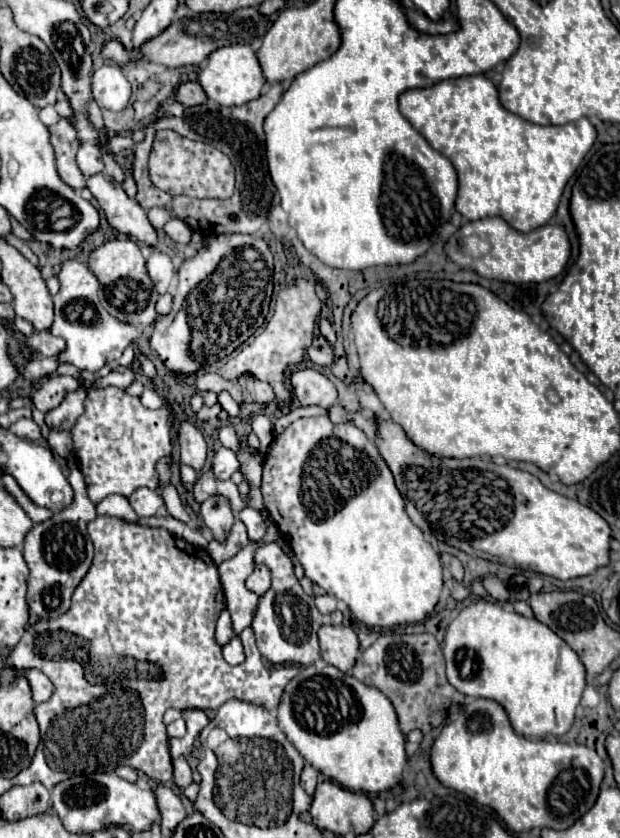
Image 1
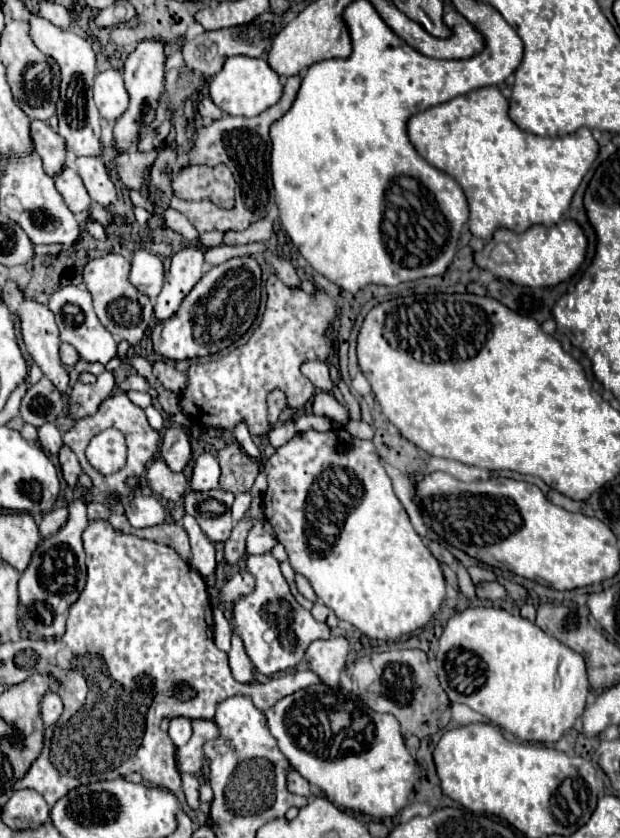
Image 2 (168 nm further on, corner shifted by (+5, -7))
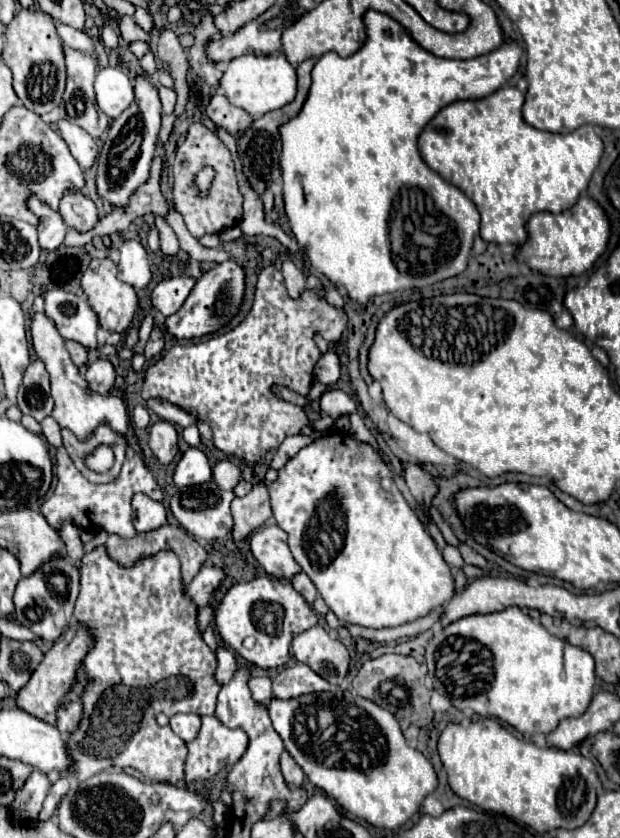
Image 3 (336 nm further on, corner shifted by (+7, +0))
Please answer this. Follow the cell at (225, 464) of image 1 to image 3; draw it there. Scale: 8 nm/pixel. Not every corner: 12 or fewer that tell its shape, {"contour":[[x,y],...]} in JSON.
{"contour":[[199,448],[183,452],[173,472],[177,488],[211,480]]}

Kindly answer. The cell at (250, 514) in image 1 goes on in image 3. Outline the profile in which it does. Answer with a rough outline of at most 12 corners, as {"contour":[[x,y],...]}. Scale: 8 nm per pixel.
{"contour":[[265,524],[251,552],[269,576],[291,582],[301,566],[279,526]]}

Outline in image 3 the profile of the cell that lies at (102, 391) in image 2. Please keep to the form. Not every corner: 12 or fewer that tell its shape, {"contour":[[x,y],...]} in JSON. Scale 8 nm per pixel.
{"contour":[[107,358],[87,366],[85,380],[91,390],[109,394],[115,368]]}

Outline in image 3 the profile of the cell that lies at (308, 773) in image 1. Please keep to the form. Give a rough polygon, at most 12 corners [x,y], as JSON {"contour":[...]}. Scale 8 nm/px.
{"contour":[[287,750],[281,754],[281,772],[287,784],[301,786],[305,774]]}

